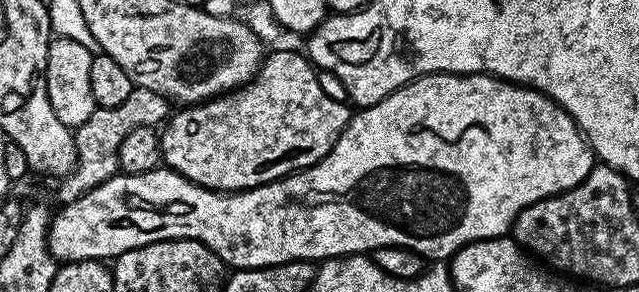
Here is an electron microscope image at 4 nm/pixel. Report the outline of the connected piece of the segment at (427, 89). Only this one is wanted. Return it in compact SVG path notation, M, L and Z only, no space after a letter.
M421 75L396 89L388 97L384 97L376 105L361 108L351 114L350 124L340 133L334 148L326 154L319 163L314 163L304 171L296 171L286 175L274 183L265 183L254 187L250 191L235 191L223 193L209 191L192 181L185 179L180 173L171 171L169 167L160 165L156 170L139 175L113 175L104 185L96 185L84 197L65 204L62 212L55 214L50 220L50 252L55 260L66 263L80 262L83 259L113 261L118 256L128 253L132 249L140 249L144 245L152 245L169 239L198 239L212 253L222 258L223 264L234 269L249 269L251 267L275 267L281 263L291 263L294 259L307 261L325 261L348 255L373 253L379 247L396 247L407 252L415 251L418 255L427 255L430 261L446 261L458 252L464 245L475 243L481 239L503 238L513 228L516 217L524 208L553 195L559 191L567 191L596 166L596 156L590 150L586 136L578 130L574 119L559 103L534 91L531 87L524 87L520 83L508 83L505 79L496 79L493 75Z

